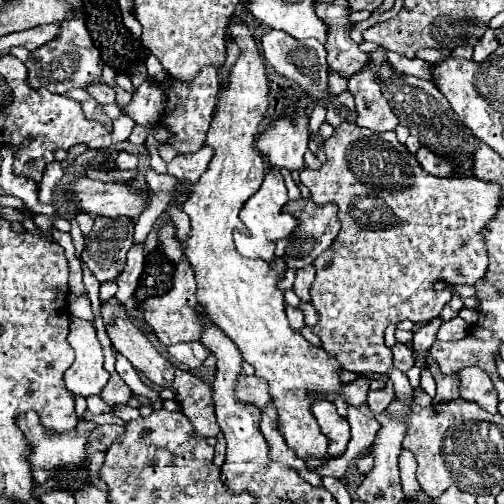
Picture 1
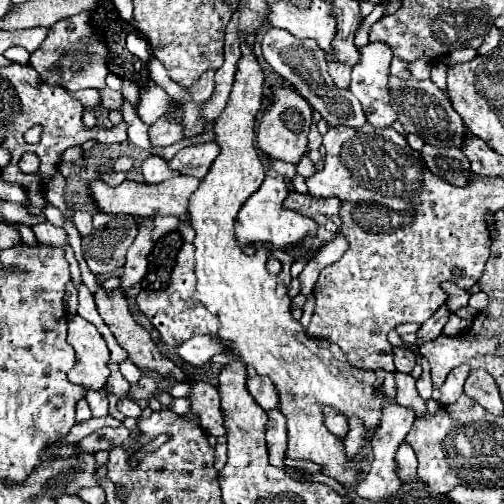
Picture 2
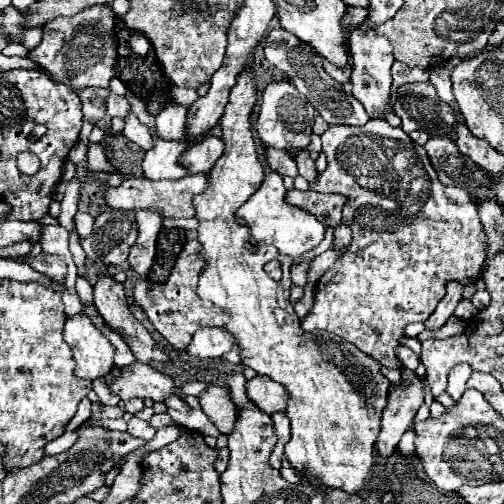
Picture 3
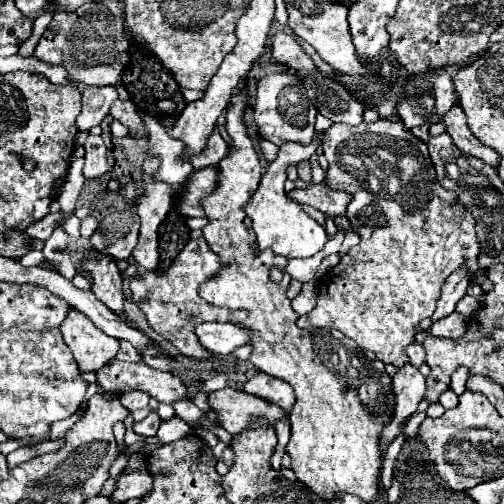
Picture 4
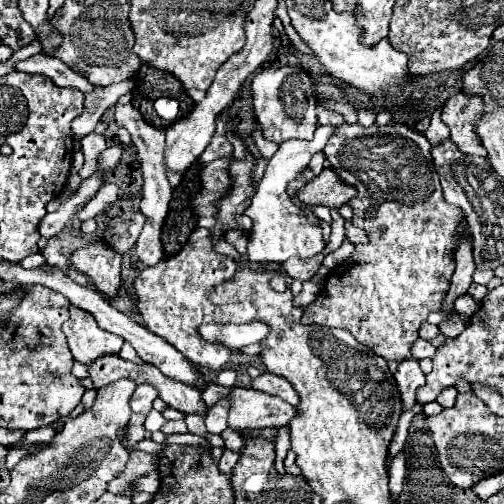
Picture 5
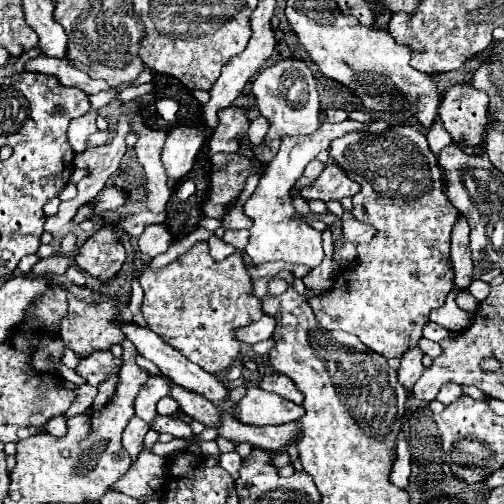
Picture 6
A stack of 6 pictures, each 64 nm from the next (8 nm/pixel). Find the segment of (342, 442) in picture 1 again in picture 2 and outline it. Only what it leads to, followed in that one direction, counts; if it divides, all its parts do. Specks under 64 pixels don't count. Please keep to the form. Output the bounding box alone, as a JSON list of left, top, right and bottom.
[322,406,348,438]

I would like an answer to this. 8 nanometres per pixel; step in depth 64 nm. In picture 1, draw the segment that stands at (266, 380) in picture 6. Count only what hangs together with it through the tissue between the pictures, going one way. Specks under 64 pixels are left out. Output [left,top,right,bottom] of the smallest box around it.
[234,376,270,408]

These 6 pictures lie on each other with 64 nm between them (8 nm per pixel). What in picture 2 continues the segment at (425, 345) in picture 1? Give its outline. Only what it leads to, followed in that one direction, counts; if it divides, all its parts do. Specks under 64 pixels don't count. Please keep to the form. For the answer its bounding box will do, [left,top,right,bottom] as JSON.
[418,306,450,346]

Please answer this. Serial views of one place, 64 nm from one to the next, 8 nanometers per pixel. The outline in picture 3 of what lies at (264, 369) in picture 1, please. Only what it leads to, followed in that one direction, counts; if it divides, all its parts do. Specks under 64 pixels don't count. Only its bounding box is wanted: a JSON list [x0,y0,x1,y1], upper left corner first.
[192,66,388,494]

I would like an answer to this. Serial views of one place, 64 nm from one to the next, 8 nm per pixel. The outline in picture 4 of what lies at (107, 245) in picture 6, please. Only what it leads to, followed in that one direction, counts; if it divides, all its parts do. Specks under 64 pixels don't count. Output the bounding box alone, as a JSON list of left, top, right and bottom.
[84,256,130,324]

